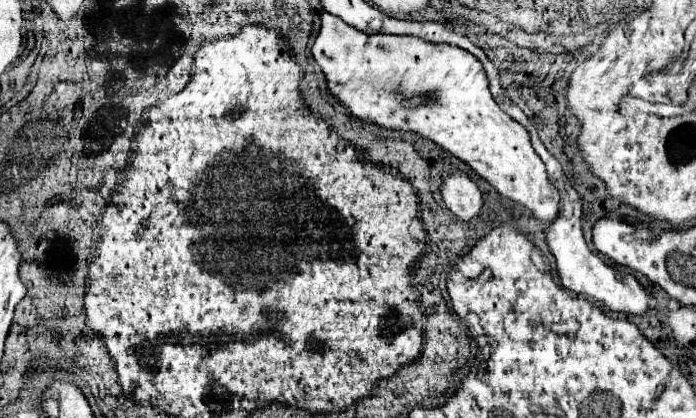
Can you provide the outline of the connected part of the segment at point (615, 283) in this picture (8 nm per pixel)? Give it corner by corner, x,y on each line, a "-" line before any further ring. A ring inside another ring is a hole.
529,120
521,122
529,136
531,136
531,144
535,148
535,152
539,152
541,160
545,162
547,166
547,174
549,178
553,180
553,184
559,188
561,192
561,204
559,204
559,218
557,222
553,222
547,230
545,230
545,236
547,236
547,244
549,244
549,250
551,254
555,256
555,262
557,262
557,272
559,272
559,280
563,284
563,288
575,292
575,294
583,294
583,296
589,296
593,300
597,300
599,304
607,306
609,310
613,312
623,312
623,314
633,314
633,316
645,316
647,310
649,310
649,302
651,302
651,292
629,272
623,272
619,268
613,268
613,266
607,266
599,256
595,256
589,246
585,244
585,238
583,238
583,230
581,230
581,198
577,194
577,190
571,186
571,182
567,180
567,176
563,174
563,168
561,164
545,150
543,142
539,140
533,124

